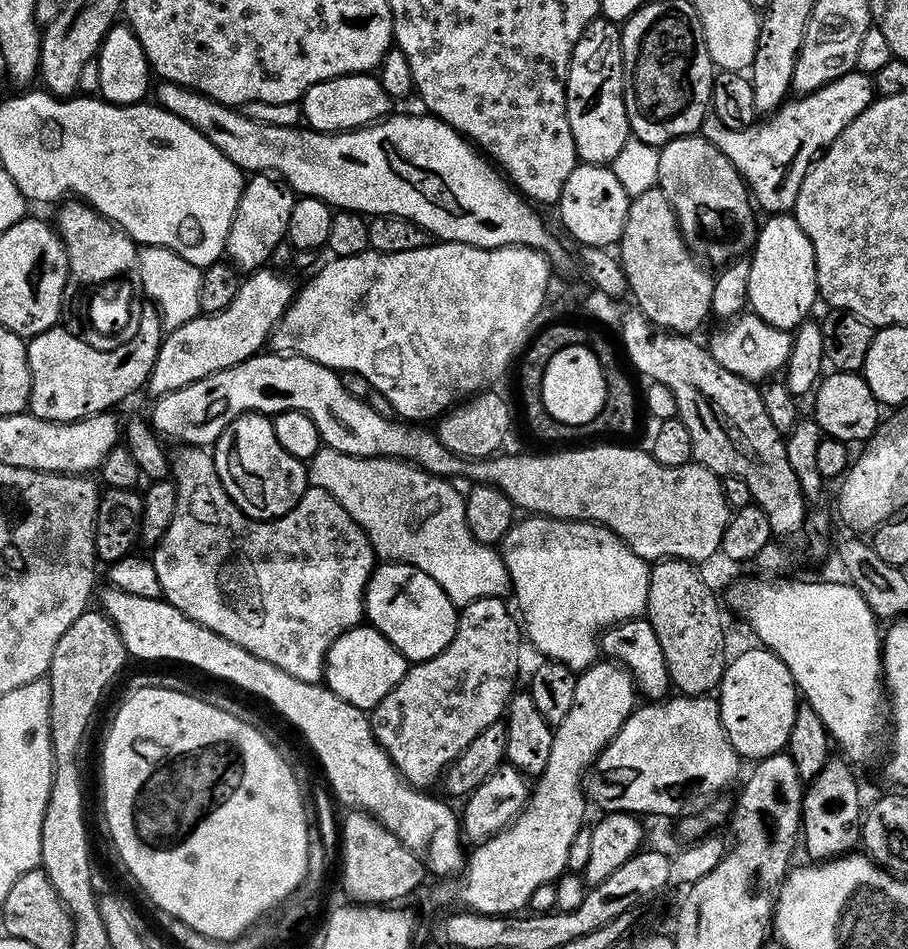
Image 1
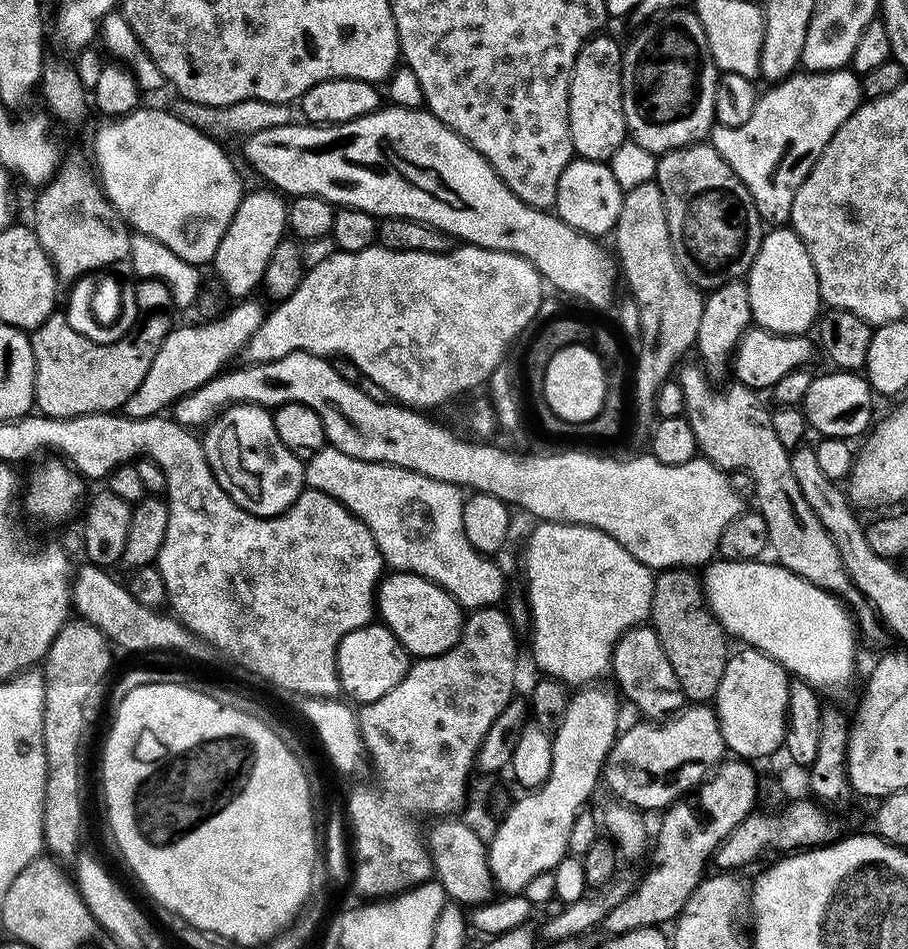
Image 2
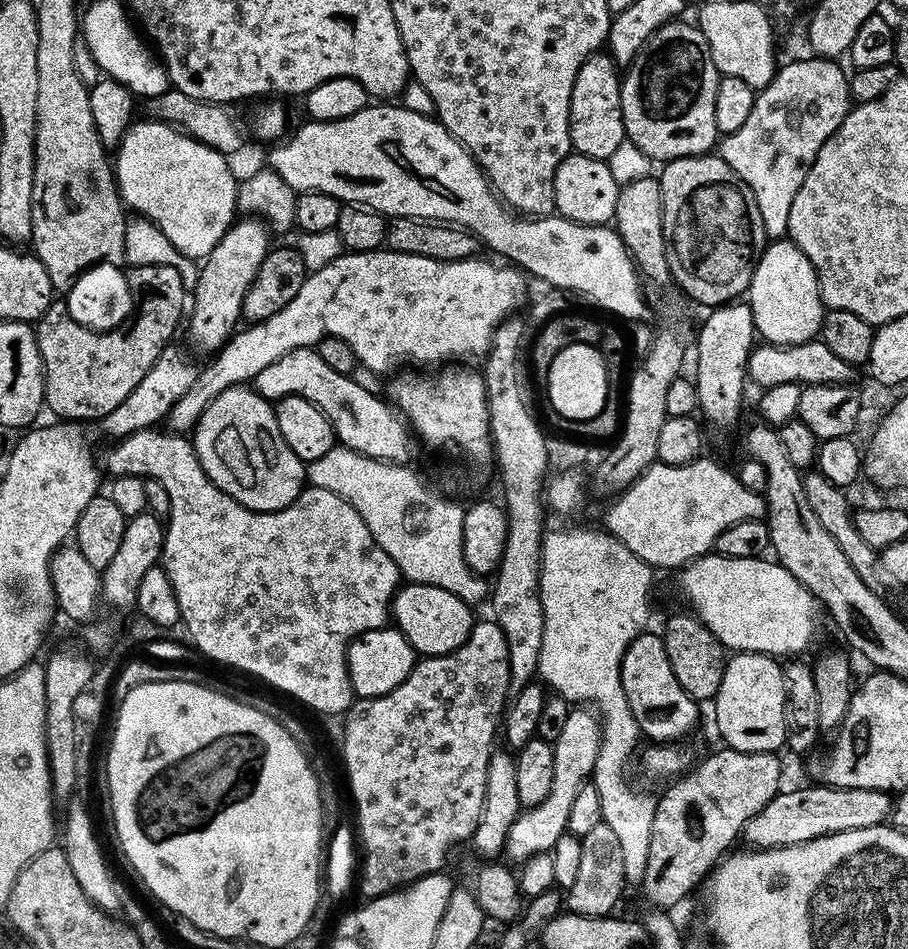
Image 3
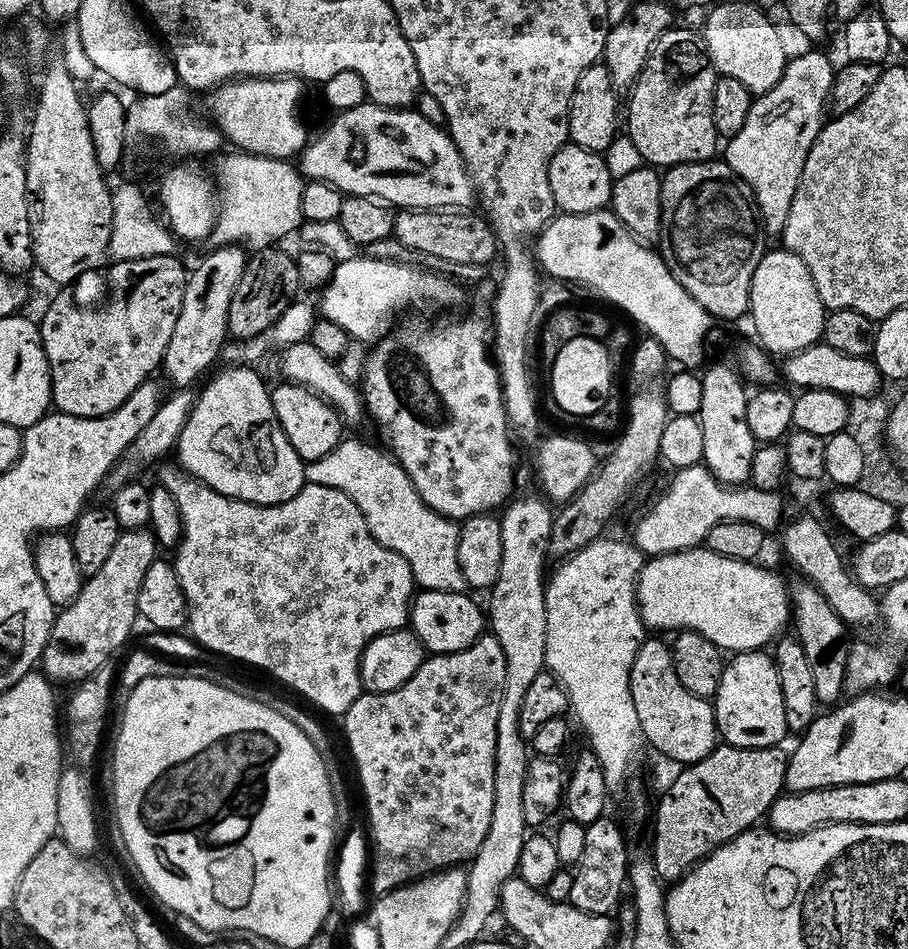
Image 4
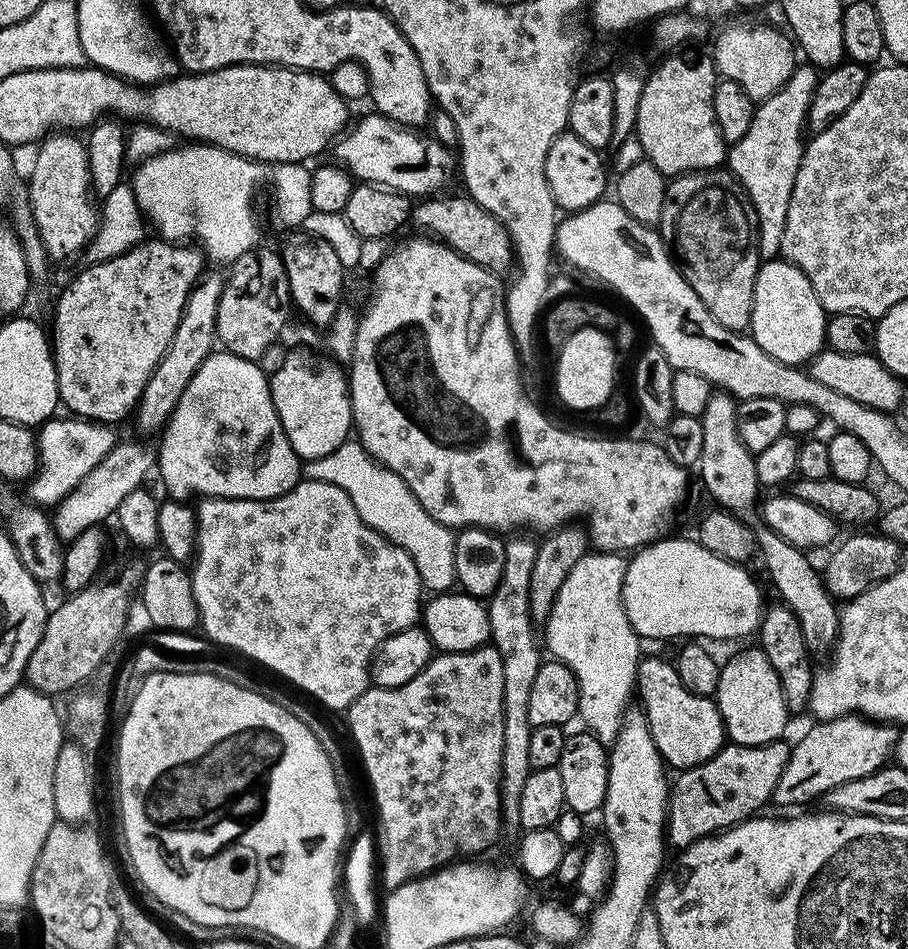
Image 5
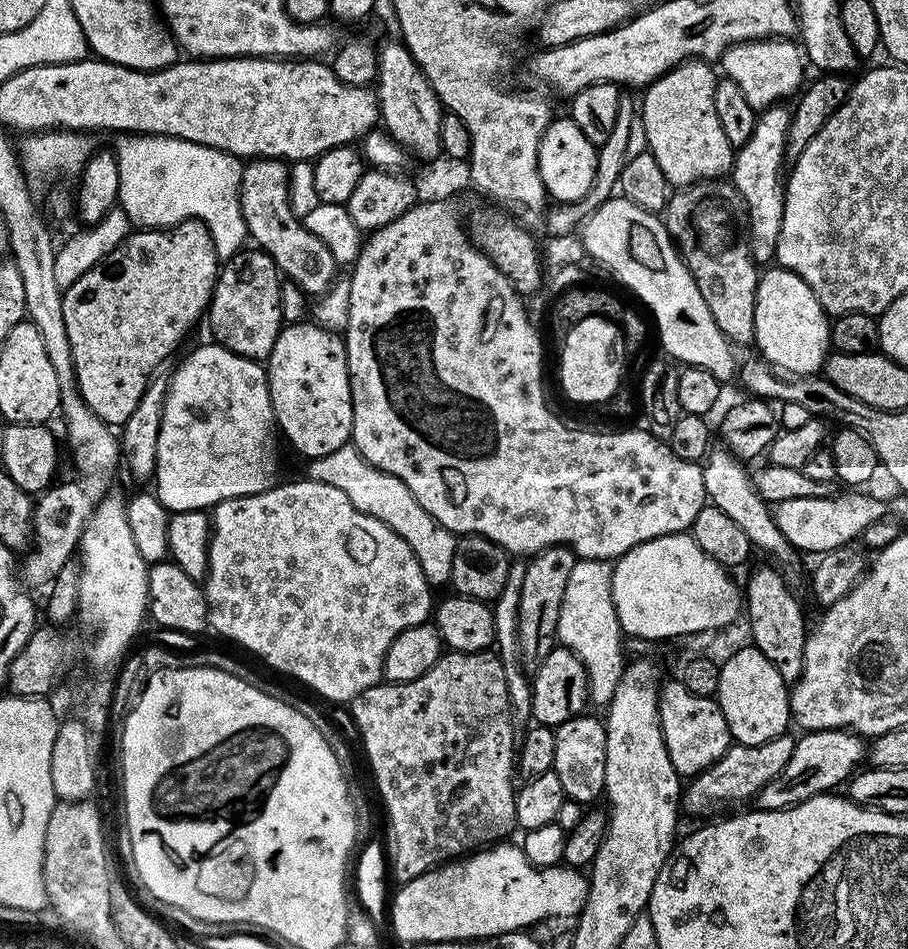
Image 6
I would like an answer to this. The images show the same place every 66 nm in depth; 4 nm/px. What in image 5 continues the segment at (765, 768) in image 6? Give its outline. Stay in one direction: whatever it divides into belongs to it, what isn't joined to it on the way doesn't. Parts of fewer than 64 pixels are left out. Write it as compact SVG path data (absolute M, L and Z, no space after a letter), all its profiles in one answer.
M781 738L771 740L768 744L758 746L746 746L745 744L725 743L714 758L702 762L693 768L683 769L680 776L671 781L668 793L668 823L666 825L666 840L676 850L688 848L694 842L698 842L707 836L715 836L726 828L732 828L735 824L741 824L743 820L755 817L761 811L765 803L771 801L774 790L782 778L782 770L786 770L786 762L792 753L789 741Z

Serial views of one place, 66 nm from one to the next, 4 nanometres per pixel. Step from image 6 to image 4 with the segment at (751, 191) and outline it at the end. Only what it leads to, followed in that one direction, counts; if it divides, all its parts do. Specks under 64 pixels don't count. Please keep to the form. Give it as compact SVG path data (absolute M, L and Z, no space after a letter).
M804 52L801 56L793 55L784 67L782 78L769 92L759 93L750 106L750 114L746 114L746 122L738 134L727 137L722 148L722 159L750 186L760 207L760 218L764 221L764 231L769 237L779 237L784 230L784 223L790 214L790 202L794 202L794 194L798 190L798 182L802 178L802 166L806 166L806 154L810 154L810 146L818 138L820 129L826 123L824 108L829 107L832 94L832 77L834 64L831 64L820 52Z

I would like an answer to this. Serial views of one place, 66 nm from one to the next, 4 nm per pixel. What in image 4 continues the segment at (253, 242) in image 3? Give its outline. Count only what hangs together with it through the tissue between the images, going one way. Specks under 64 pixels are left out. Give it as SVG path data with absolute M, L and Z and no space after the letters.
M216 246L213 252L195 269L189 271L188 281L182 294L182 310L178 310L178 322L170 334L170 343L162 365L162 373L173 389L192 388L195 380L217 359L221 359L229 339L227 315L234 290L246 270L249 257L240 246Z

